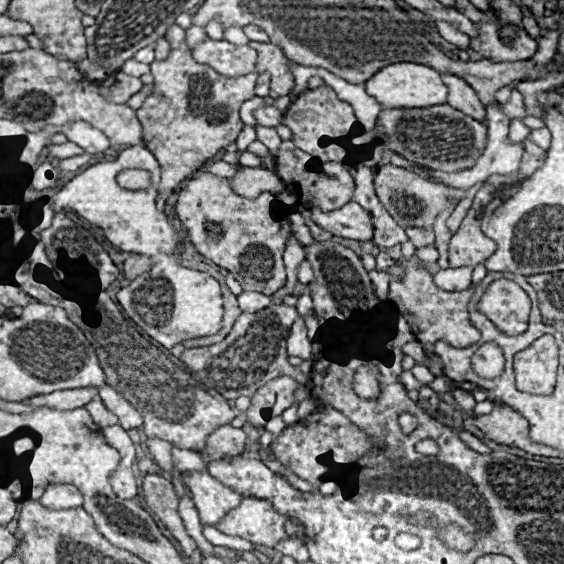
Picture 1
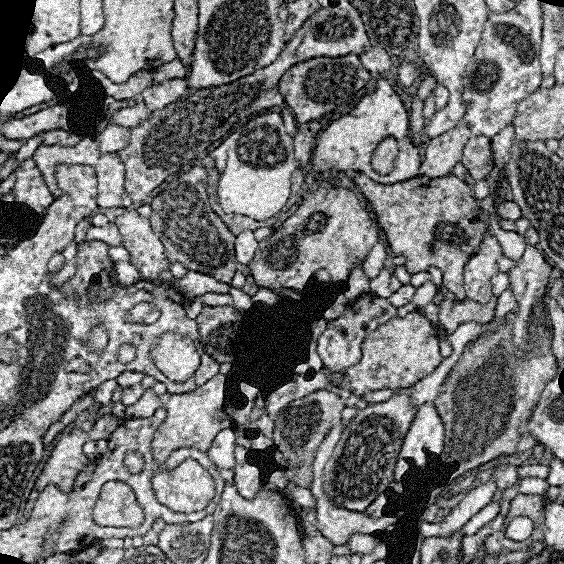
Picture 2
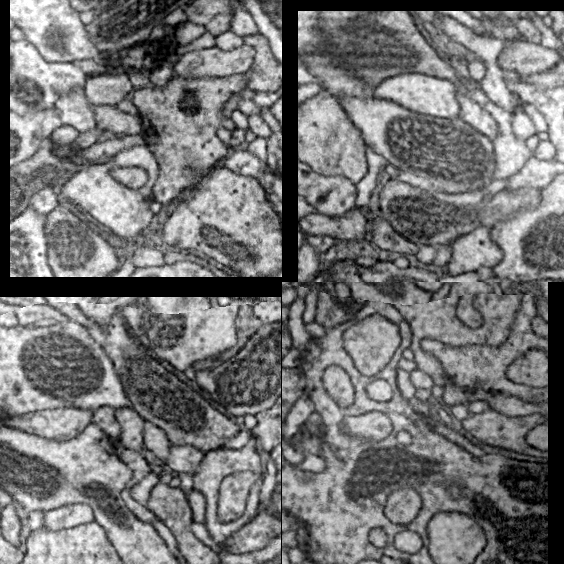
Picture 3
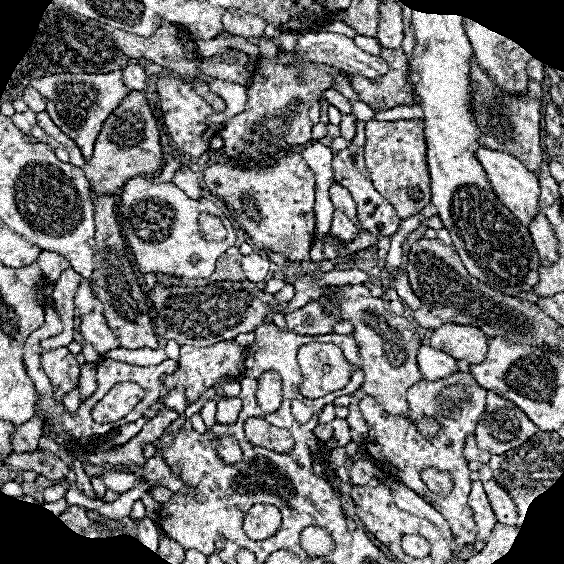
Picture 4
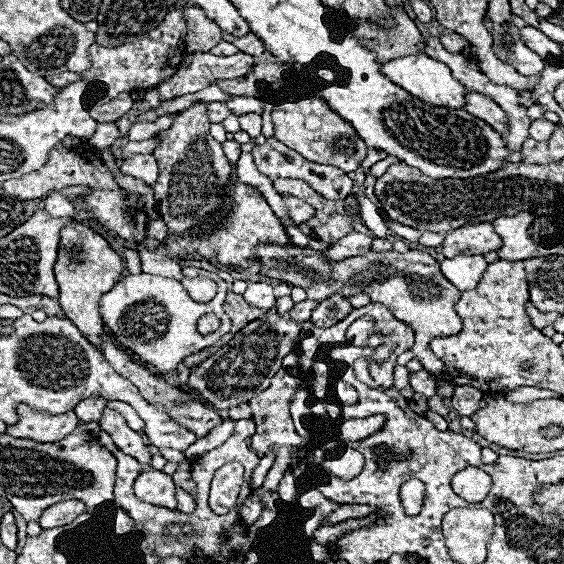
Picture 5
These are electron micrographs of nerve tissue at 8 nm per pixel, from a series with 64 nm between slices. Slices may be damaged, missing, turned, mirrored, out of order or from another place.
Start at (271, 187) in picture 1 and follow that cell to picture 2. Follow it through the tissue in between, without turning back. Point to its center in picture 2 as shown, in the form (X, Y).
(357, 284)

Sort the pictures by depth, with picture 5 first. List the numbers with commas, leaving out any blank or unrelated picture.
5, 4, 3, 2, 1

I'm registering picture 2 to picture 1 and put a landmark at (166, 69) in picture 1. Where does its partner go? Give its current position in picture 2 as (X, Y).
(488, 210)

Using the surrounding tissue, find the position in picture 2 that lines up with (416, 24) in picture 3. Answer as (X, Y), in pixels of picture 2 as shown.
(488, 465)

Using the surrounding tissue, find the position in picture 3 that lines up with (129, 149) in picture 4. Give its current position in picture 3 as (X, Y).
(84, 260)

